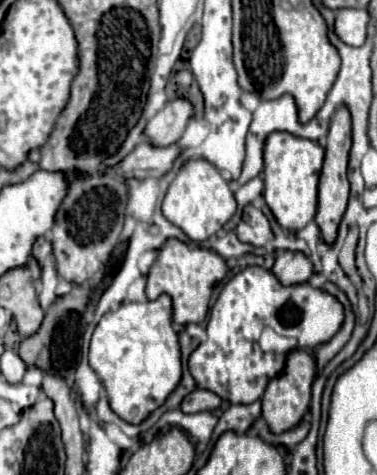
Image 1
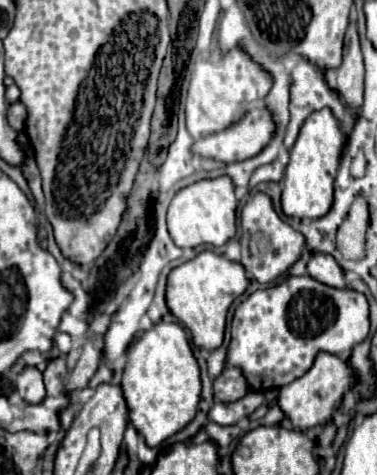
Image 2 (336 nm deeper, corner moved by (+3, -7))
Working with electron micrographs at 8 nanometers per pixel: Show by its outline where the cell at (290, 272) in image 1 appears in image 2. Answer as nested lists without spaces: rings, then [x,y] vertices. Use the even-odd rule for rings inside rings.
[[[316,253],[306,265],[308,275],[330,287],[344,287],[344,273],[332,255]]]

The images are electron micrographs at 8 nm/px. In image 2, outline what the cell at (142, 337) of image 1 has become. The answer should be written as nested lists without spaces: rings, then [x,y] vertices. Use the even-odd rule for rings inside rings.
[[[158,321],[136,341],[132,341],[120,385],[128,403],[130,423],[144,437],[148,447],[160,445],[182,427],[186,427],[198,411],[202,385],[200,369],[184,329],[178,323]]]

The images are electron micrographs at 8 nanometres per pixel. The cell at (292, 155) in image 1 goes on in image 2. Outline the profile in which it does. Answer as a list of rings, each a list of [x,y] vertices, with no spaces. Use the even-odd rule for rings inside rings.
[[[330,109],[314,111],[306,117],[296,137],[294,147],[290,149],[290,163],[286,165],[282,179],[282,213],[286,217],[324,217],[332,207],[332,183],[340,165],[342,153],[342,133],[340,125],[334,119]]]

